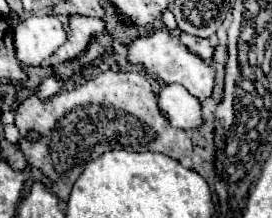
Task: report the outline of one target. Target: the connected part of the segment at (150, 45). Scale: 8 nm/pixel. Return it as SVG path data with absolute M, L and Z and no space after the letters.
M167 29L153 31L149 37L135 39L131 49L129 49L129 61L133 65L143 65L149 73L155 73L163 83L179 83L179 85L183 85L191 95L195 95L201 101L211 97L213 69L209 65L205 65L197 55L189 53L179 43L179 39L173 37Z

